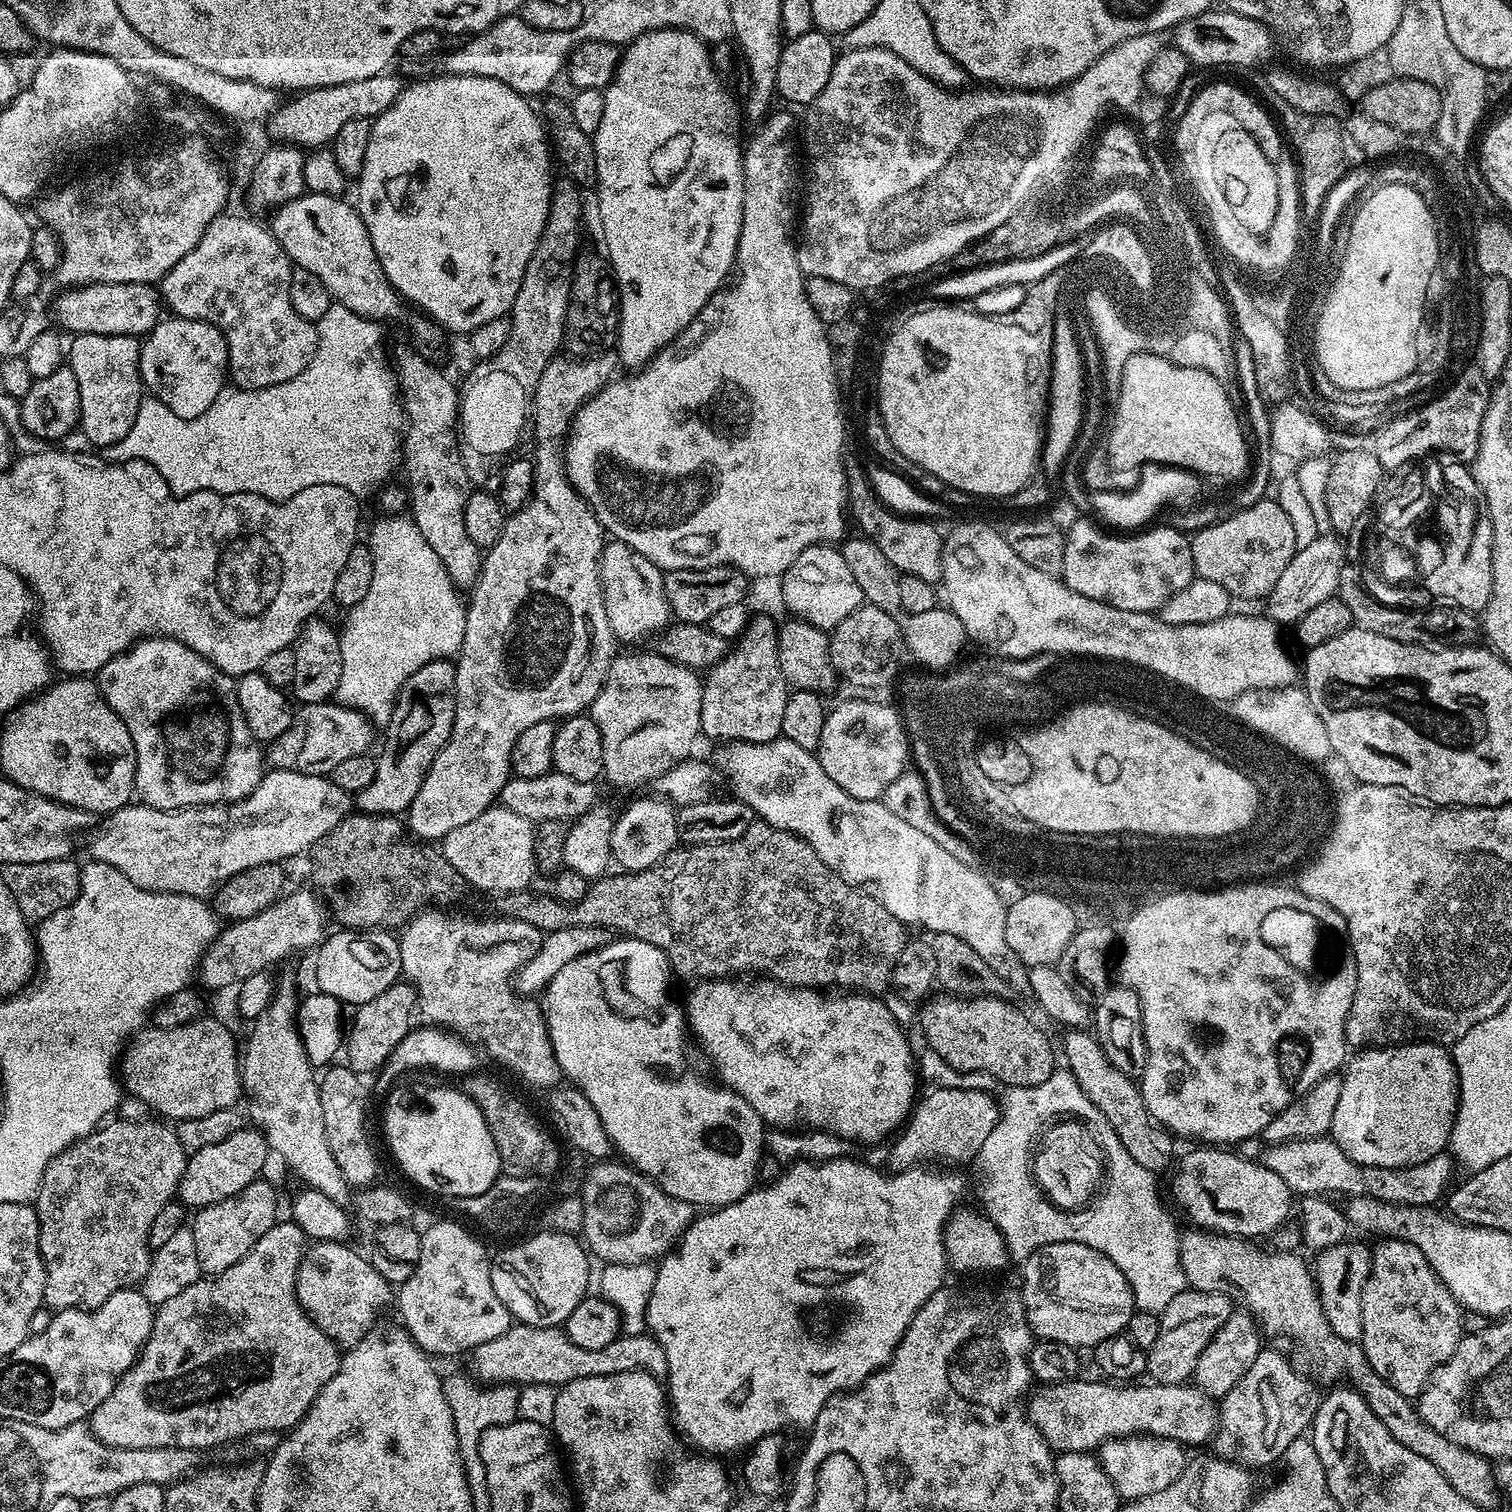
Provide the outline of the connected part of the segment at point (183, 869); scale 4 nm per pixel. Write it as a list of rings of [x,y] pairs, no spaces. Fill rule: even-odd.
[[[275,770],[265,771],[263,778],[258,782],[258,786],[252,791],[245,800],[234,800],[230,804],[202,804],[199,806],[189,806],[186,808],[165,808],[163,806],[155,806],[148,802],[129,802],[118,811],[111,813],[107,817],[108,820],[104,824],[104,828],[100,828],[92,836],[92,853],[91,859],[101,860],[110,866],[114,866],[114,870],[122,870],[122,874],[126,874],[126,878],[130,878],[130,882],[134,882],[134,886],[142,886],[146,890],[154,890],[155,892],[173,892],[174,894],[186,894],[187,896],[198,896],[208,898],[215,893],[216,889],[234,874],[240,874],[242,870],[250,870],[254,866],[262,866],[263,864],[280,864],[288,860],[291,856],[296,856],[299,852],[307,853],[319,840],[326,834],[330,834],[330,830],[334,830],[334,826],[338,826],[338,822],[342,822],[344,817],[349,815],[354,808],[353,797],[341,786],[336,786],[328,776],[311,776],[310,774],[298,774],[294,770]]]

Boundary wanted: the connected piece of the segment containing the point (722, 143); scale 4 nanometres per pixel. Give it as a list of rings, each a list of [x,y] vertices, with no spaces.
[[[660,28],[654,29],[651,32],[641,34],[636,40],[633,40],[623,49],[620,57],[620,65],[616,68],[616,74],[613,76],[608,87],[603,89],[604,97],[606,98],[606,106],[602,114],[602,122],[598,125],[596,135],[592,137],[594,144],[594,162],[596,163],[596,180],[594,192],[596,192],[596,204],[600,207],[600,232],[604,235],[604,248],[606,259],[610,265],[610,271],[615,279],[618,289],[618,307],[620,309],[620,323],[616,333],[616,342],[614,345],[615,351],[618,353],[618,360],[621,365],[624,364],[628,370],[640,370],[644,365],[656,355],[660,349],[666,347],[668,343],[678,336],[681,330],[686,327],[691,320],[696,319],[696,315],[706,306],[706,302],[721,288],[725,287],[726,281],[729,279],[730,273],[733,271],[736,262],[736,251],[738,250],[738,238],[742,234],[742,210],[744,209],[744,150],[745,145],[740,144],[740,116],[742,120],[742,108],[736,105],[734,97],[728,93],[726,85],[720,81],[721,73],[712,63],[712,53],[709,45],[697,37],[694,33],[688,32],[682,28]]]

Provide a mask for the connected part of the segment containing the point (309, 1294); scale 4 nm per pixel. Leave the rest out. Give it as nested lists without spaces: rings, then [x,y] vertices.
[[[317,1240],[309,1243],[296,1271],[296,1297],[304,1311],[320,1329],[340,1346],[357,1344],[373,1327],[372,1319],[376,1316],[379,1304],[391,1305],[394,1300],[394,1288],[382,1274],[378,1274],[375,1263],[363,1260],[347,1243],[338,1240]]]

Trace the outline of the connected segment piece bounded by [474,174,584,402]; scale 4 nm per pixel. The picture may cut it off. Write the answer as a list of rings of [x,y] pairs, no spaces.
[[[561,176],[561,180],[559,177],[553,183],[550,210],[540,244],[526,266],[526,274],[522,274],[518,298],[514,298],[510,313],[510,338],[506,338],[506,346],[502,346],[502,350],[498,350],[498,354],[494,354],[491,360],[477,363],[474,368],[478,374],[495,370],[512,377],[517,375],[517,381],[525,389],[529,402],[534,398],[542,370],[546,370],[549,362],[556,359],[566,340],[564,323],[570,307],[570,276],[567,271],[564,273],[560,263],[564,260],[564,248],[572,248],[576,244],[576,231],[580,228],[584,204],[580,201],[581,186],[571,176]]]

